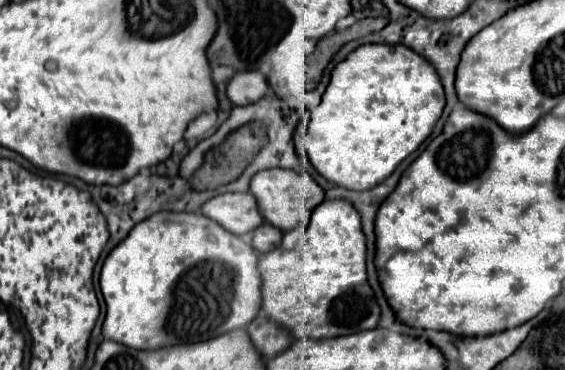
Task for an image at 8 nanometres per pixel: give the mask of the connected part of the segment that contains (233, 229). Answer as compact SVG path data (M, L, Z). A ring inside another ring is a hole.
M248 193L216 195L200 207L200 213L234 235L246 235L264 223L254 197Z

